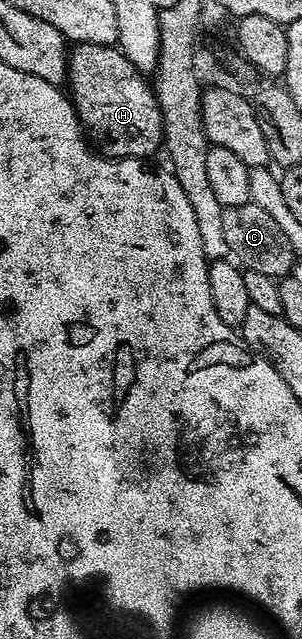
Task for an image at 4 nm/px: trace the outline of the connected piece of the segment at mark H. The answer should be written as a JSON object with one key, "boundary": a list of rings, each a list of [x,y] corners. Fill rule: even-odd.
{"boundary":[[[87,42],[74,45],[69,50],[67,78],[77,78],[77,86],[89,86],[89,98],[93,98],[93,106],[97,106],[97,114],[101,114],[101,118],[93,118],[93,114],[89,114],[89,122],[84,129],[102,134],[113,145],[112,157],[149,160],[157,149],[162,149],[164,116],[154,87],[120,49]]]}

